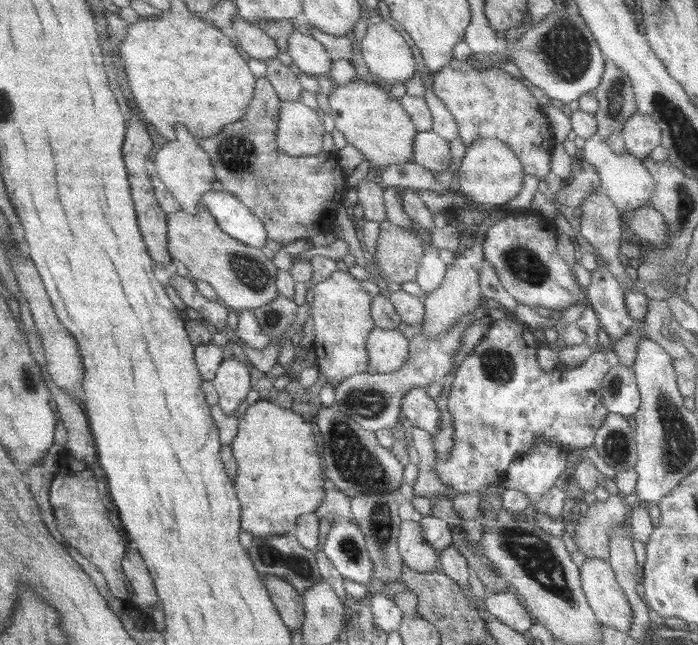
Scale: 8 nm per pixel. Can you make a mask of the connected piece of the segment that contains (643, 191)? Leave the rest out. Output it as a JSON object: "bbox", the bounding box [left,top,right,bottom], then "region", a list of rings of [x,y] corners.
{"bbox":[579,134,654,218],"region":[[[597,134],[587,138],[587,141],[580,141],[579,143],[582,158],[595,169],[599,179],[599,188],[613,203],[613,206],[621,214],[621,218],[625,211],[632,211],[638,209],[641,205],[648,204],[648,200],[654,191],[653,179],[642,165],[641,159],[627,152],[615,154],[605,141],[601,141]]]}

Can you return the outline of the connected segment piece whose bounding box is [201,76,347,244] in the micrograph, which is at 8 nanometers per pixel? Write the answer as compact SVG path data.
M259 77L254 100L237 123L228 125L221 134L201 140L215 167L217 180L223 190L239 197L266 226L269 238L289 244L301 238L310 239L332 232L332 224L340 204L331 204L343 192L347 178L343 178L339 160L337 172L321 172L327 158L291 158L277 146L277 130L282 114L282 98L272 82Z

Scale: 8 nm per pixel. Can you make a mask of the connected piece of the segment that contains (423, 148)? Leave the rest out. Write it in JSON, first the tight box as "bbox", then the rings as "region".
{"bbox":[413,131,454,172],"region":[[[418,131],[415,137],[413,160],[435,172],[443,172],[452,165],[454,156],[450,142],[435,131]]]}

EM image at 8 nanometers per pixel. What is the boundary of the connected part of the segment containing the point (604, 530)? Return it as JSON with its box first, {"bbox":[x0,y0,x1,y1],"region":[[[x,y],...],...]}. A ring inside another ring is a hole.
{"bbox":[573,495,627,561],"region":[[[610,495],[605,501],[595,499],[593,504],[588,504],[585,515],[577,514],[573,519],[574,545],[586,558],[598,558],[606,561],[608,557],[608,530],[623,526],[627,505],[621,495]]]}

